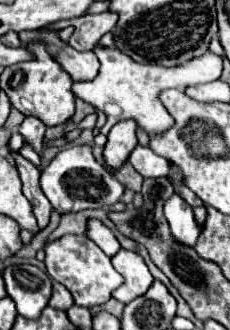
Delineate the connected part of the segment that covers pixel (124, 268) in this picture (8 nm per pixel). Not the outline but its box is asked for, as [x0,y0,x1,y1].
[111,248,153,304]

